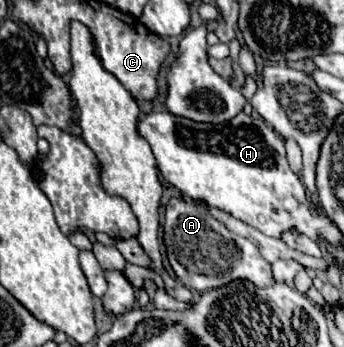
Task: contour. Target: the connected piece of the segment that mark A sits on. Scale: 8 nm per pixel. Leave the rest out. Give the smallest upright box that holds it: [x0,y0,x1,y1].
[163,196,273,292]

